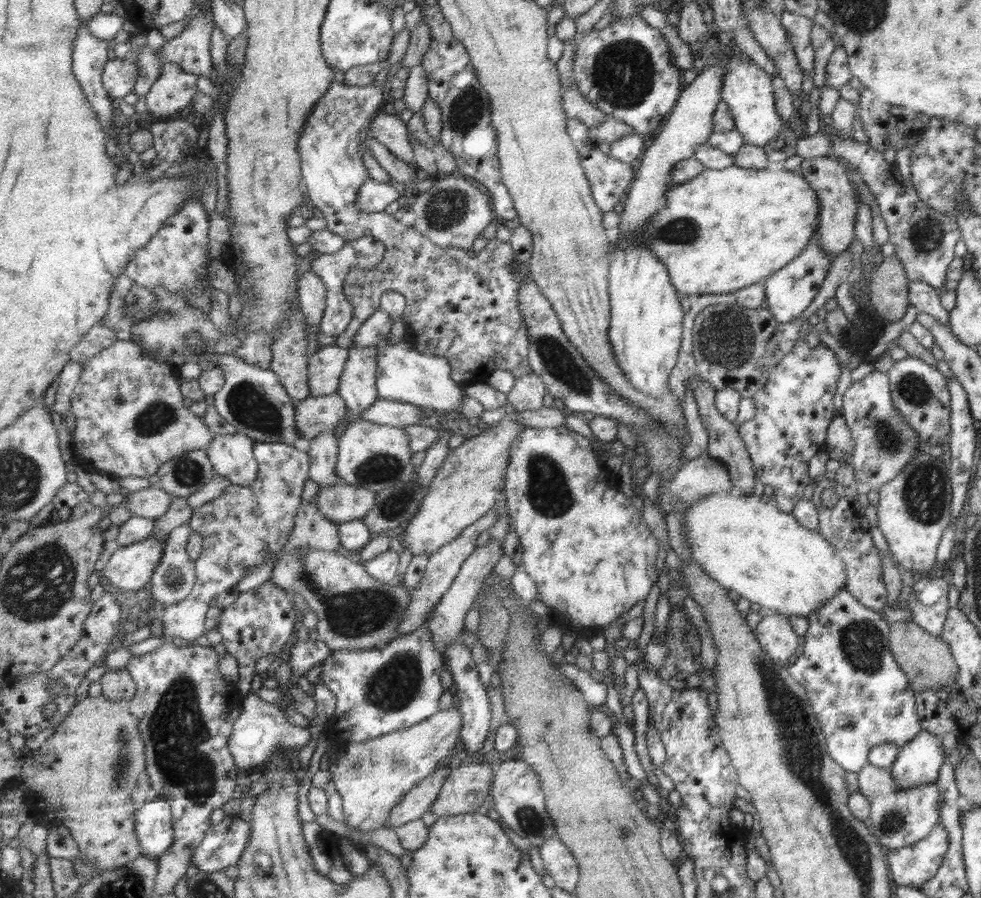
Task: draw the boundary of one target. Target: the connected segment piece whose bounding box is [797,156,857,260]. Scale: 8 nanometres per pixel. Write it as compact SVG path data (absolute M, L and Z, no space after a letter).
M834 157L802 159L797 170L808 182L819 200L819 222L817 222L816 238L820 247L833 260L842 253L854 239L853 224L855 224L855 212L857 212L856 195L854 187L847 178L845 169Z

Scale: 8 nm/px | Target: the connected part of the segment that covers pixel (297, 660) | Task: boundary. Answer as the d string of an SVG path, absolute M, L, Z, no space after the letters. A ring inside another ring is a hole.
M299 638L290 647L289 663L292 666L295 676L305 676L308 670L313 670L320 662L331 656L330 649L325 642L317 639L313 642L310 639Z

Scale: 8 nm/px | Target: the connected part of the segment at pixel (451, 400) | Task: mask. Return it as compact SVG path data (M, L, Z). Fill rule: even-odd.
M409 340L391 344L389 341L376 347L379 350L377 386L382 399L409 402L419 407L430 408L442 412L454 412L455 417L463 417L457 412L465 392L461 383L455 382L452 377L452 366L449 359L419 354L411 346Z

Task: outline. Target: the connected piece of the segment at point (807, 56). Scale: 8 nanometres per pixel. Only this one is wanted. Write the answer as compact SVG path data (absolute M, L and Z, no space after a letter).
M785 10L780 14L779 19L792 46L799 69L803 74L811 74L814 48L809 40L809 29L814 22L805 15L791 14Z

